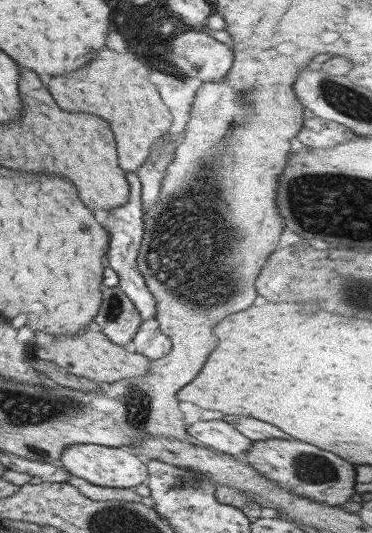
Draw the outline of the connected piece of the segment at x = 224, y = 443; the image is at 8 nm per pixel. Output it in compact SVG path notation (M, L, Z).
M201 419L190 425L187 430L192 437L207 447L214 447L231 456L237 454L243 456L254 442L224 419L209 421Z

